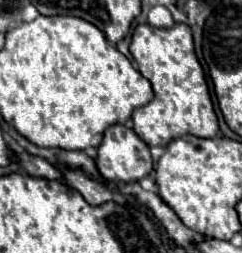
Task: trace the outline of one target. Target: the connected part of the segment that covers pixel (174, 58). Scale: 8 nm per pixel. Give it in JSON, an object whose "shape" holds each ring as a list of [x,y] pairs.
{"shape":[[[183,23],[171,29],[137,25],[131,35],[129,51],[137,61],[139,73],[151,83],[153,99],[133,111],[133,131],[149,145],[165,147],[171,139],[191,133],[195,137],[215,137],[219,131],[203,69],[193,49],[191,29]]]}

